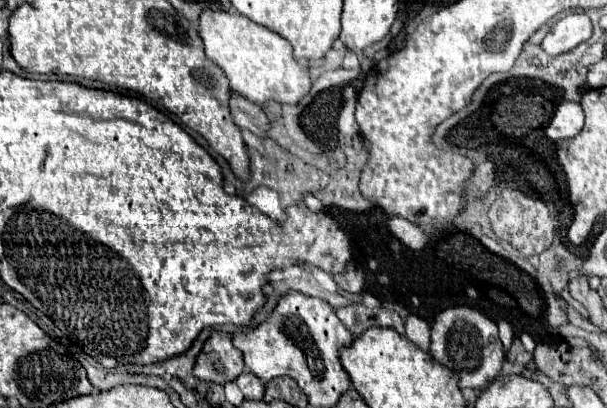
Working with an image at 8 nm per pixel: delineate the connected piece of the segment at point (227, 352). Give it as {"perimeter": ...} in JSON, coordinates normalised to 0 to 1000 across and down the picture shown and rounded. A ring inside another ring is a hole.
{"perimeter":[[[353,806],[323,875],[316,919],[333,934],[369,944],[376,934],[386,934],[399,914],[399,904],[402,904],[399,870],[382,846],[382,831]]]}

